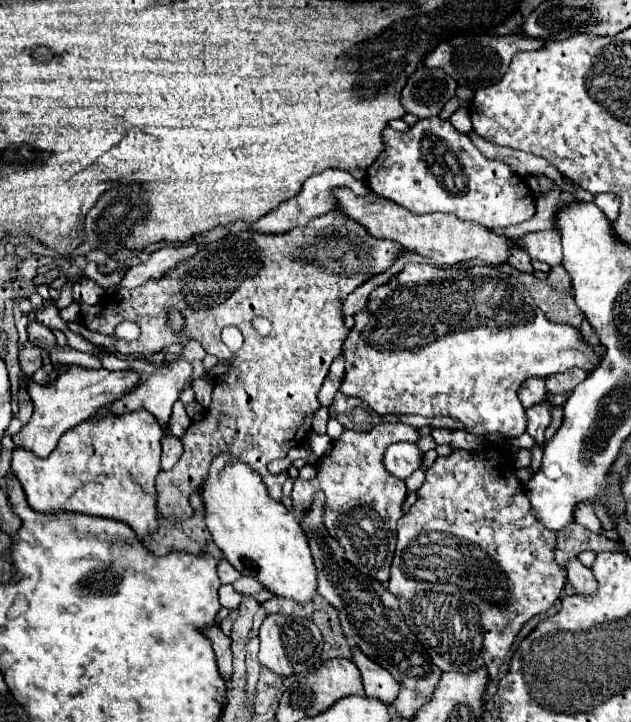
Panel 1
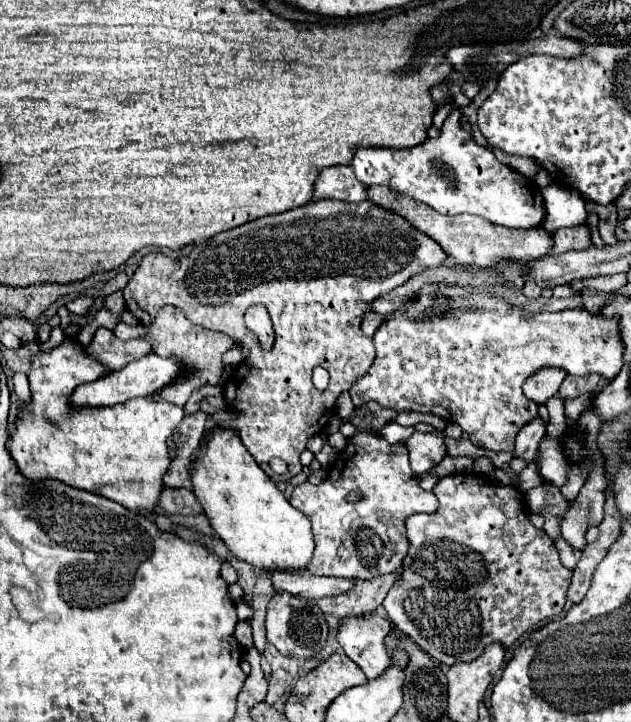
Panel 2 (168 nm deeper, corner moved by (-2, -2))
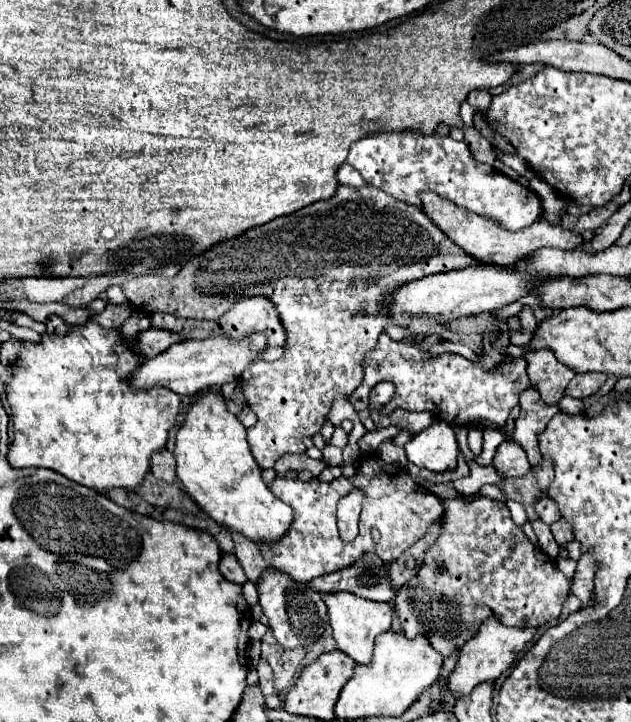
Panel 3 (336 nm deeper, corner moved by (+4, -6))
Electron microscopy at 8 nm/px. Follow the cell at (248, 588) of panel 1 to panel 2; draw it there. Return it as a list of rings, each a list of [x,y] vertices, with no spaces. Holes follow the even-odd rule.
[[[274,571],[272,583],[276,591],[288,591],[296,597],[306,599],[320,599],[320,597],[334,597],[342,595],[358,583],[358,579],[342,579],[342,577],[316,577],[310,573],[288,573],[288,571]]]

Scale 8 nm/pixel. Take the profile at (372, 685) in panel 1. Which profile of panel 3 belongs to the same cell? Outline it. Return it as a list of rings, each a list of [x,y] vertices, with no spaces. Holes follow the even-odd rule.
[[[334,593],[334,595],[324,595],[322,597],[326,607],[328,607],[328,621],[332,627],[332,637],[336,641],[338,651],[344,651],[348,657],[352,657],[358,665],[370,663],[372,659],[372,649],[374,649],[374,639],[376,635],[384,633],[392,625],[392,607],[388,603],[376,603],[368,601],[350,593]]]

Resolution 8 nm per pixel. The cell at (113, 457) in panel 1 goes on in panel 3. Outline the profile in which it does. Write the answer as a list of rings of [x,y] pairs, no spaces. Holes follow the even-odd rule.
[[[134,313],[122,327],[118,329],[104,329],[96,323],[84,323],[84,325],[74,325],[70,327],[70,333],[68,335],[48,335],[44,333],[42,335],[42,343],[40,345],[32,345],[32,343],[26,343],[26,349],[24,349],[24,357],[18,357],[18,361],[14,363],[12,367],[12,381],[6,385],[6,399],[10,403],[10,411],[12,411],[12,421],[14,421],[14,441],[10,445],[10,451],[8,451],[8,463],[14,467],[14,469],[24,469],[24,467],[46,467],[46,469],[52,469],[64,477],[68,477],[70,481],[76,481],[84,487],[90,487],[98,493],[106,493],[110,489],[136,489],[142,479],[146,477],[146,473],[150,473],[150,459],[156,451],[160,451],[164,445],[166,445],[166,439],[168,439],[168,431],[178,423],[178,415],[180,415],[180,397],[164,387],[154,387],[154,389],[130,389],[126,385],[126,379],[130,377],[132,369],[142,361],[138,359],[136,355],[132,355],[132,351],[128,351],[128,347],[122,347],[120,345],[120,337],[128,335],[136,335],[142,331],[142,319],[148,319],[148,315],[144,313]]]

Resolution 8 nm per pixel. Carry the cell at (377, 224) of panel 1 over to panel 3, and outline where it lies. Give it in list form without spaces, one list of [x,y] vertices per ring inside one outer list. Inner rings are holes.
[[[420,193],[420,201],[422,201],[422,211],[436,223],[436,227],[440,227],[440,231],[444,231],[444,235],[448,235],[448,239],[452,239],[452,243],[456,243],[460,249],[464,249],[468,255],[472,255],[474,259],[478,259],[482,263],[512,265],[516,259],[532,253],[540,247],[574,249],[582,243],[580,235],[576,235],[564,227],[554,227],[554,225],[546,223],[546,219],[532,223],[532,227],[524,227],[516,233],[510,233],[510,231],[500,229],[490,219],[484,219],[480,215],[474,215],[470,211],[462,211],[462,209],[454,207],[454,203],[438,197],[436,193]]]

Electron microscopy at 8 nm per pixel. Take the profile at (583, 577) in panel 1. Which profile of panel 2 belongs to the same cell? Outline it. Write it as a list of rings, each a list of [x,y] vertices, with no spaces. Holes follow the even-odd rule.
[[[558,537],[558,539],[554,541],[554,547],[556,547],[558,553],[560,553],[560,561],[562,561],[568,569],[572,569],[572,567],[578,563],[578,559],[580,559],[580,551],[574,549],[574,547],[570,547],[562,537]]]

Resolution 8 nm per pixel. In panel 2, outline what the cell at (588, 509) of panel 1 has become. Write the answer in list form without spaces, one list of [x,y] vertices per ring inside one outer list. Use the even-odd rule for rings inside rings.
[[[544,435],[540,445],[538,445],[538,451],[542,455],[542,459],[540,459],[540,473],[550,483],[554,483],[556,487],[562,487],[564,481],[566,481],[568,461],[566,461],[562,449],[558,447],[558,441],[548,437],[548,435]]]

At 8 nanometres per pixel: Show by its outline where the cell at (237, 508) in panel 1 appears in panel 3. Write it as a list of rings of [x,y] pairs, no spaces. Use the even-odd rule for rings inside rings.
[[[214,393],[202,395],[184,415],[184,419],[180,419],[174,457],[178,463],[176,467],[178,481],[184,485],[192,501],[220,527],[236,531],[254,543],[268,543],[268,545],[276,543],[278,539],[284,537],[284,533],[288,533],[288,527],[294,519],[294,511],[292,507],[276,499],[272,491],[266,487],[266,483],[262,481],[262,469],[254,461],[246,441],[246,427],[226,409],[224,399],[220,395]]]

